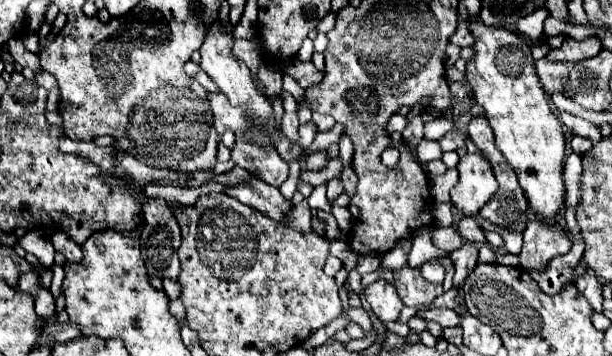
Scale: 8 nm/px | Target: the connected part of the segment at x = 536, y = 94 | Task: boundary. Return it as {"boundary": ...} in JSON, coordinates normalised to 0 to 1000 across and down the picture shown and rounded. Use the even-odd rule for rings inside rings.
{"boundary":[[[773,56],[766,79],[776,96],[776,163],[763,174],[763,225],[773,242],[776,281],[792,303],[812,416],[842,478],[868,590],[887,618],[907,612],[926,584],[920,511],[923,388],[917,343],[900,315],[897,281],[874,219],[868,135],[848,96],[825,79],[789,73],[783,56]]]}

